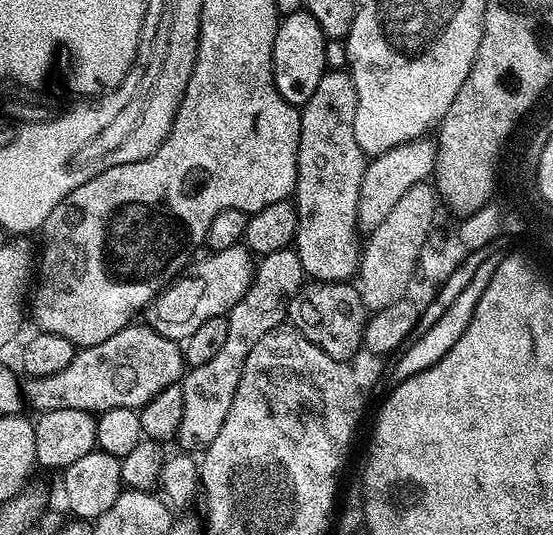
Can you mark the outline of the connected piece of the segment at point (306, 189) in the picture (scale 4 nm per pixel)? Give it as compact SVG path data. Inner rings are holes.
M330 69L319 79L319 87L307 103L300 106L301 130L299 131L299 155L297 156L297 236L295 248L306 278L315 281L349 281L358 276L361 268L363 241L359 234L359 185L363 183L363 171L367 154L355 140L355 107L357 92L353 76L345 69Z

